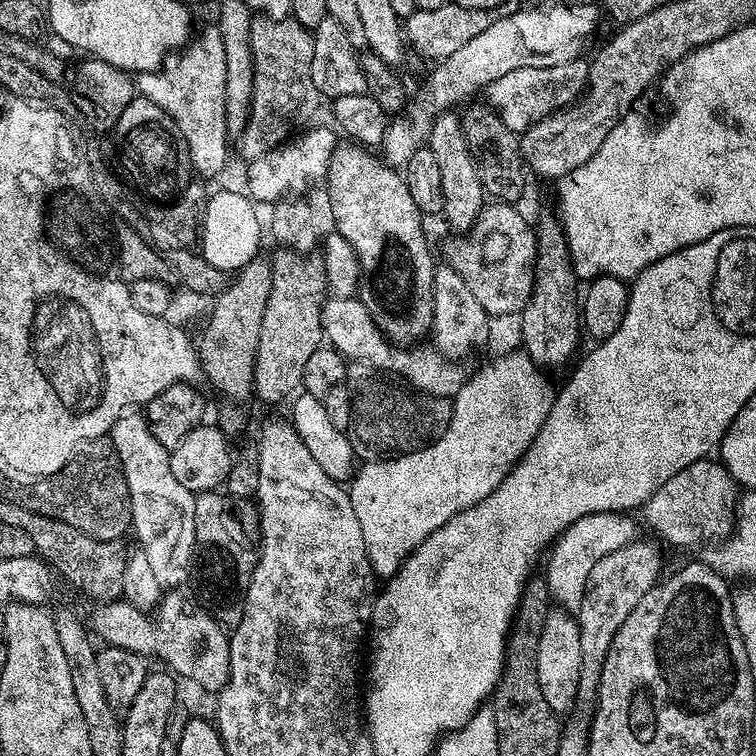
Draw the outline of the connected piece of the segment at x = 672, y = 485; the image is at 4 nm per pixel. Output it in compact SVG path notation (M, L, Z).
M705 458L686 466L670 482L663 484L642 505L644 520L676 548L692 548L707 540L719 542L732 535L734 517L738 507L738 485L732 475L716 458Z

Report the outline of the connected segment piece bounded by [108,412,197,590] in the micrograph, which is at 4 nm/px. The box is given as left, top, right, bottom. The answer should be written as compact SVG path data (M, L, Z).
M127 412L120 416L109 432L109 440L119 454L122 462L123 473L126 474L127 490L130 491L130 504L132 516L132 532L137 536L140 551L152 567L153 575L162 590L174 590L181 587L182 582L191 577L194 566L195 546L194 542L194 502L197 495L187 490L186 486L178 481L170 467L171 451L156 438L149 430L147 417L140 412Z

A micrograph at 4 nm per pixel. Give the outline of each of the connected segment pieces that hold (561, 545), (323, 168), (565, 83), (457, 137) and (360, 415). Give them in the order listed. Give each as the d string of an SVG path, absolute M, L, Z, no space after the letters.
M599 512L586 518L578 518L568 527L559 540L551 545L548 556L548 573L546 579L551 599L561 609L579 609L584 591L590 578L590 570L606 554L618 550L623 544L631 544L634 539L632 528L619 512Z
M324 128L321 132L301 131L295 138L289 139L286 146L270 150L262 158L249 163L247 195L255 198L260 204L262 202L272 206L281 198L291 197L295 188L308 188L312 180L323 181L328 175L330 158L338 143L337 133L329 128Z
M577 58L549 68L510 70L510 74L502 74L502 78L487 85L486 103L489 108L496 109L502 122L506 122L512 132L523 134L528 127L546 118L557 108L572 104L584 95L588 86L588 65L587 59Z
M449 110L441 113L440 117L432 123L432 133L428 136L426 146L434 154L436 174L442 186L444 199L442 220L453 228L453 233L463 234L478 218L481 208L486 203L486 193L478 178L474 158L470 158L470 150L466 146L466 138L460 125L460 116L455 111Z
M363 363L347 365L346 376L354 389L352 398L352 422L346 429L352 450L361 461L386 460L417 452L425 444L435 441L452 421L452 400L442 396L394 393L392 387L383 385L379 375Z

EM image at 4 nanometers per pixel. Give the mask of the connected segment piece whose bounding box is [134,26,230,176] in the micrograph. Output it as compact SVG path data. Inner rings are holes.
M219 27L204 28L195 33L183 48L164 57L164 63L155 72L142 72L135 77L134 83L139 95L150 98L154 106L166 110L178 126L190 154L190 162L197 173L216 176L228 160L228 127L226 126L226 46L222 46Z

